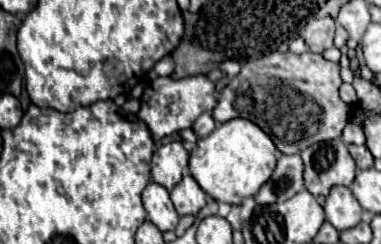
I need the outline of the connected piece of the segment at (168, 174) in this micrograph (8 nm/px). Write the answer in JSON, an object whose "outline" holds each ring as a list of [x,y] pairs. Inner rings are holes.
{"outline":[[[181,141],[165,143],[153,153],[151,177],[155,183],[171,191],[181,181],[183,171],[187,169],[187,163],[189,163],[189,153]]]}

